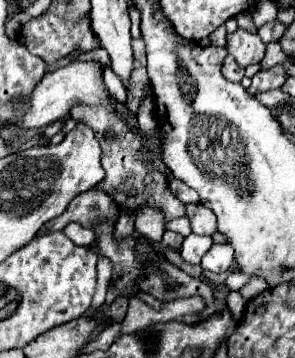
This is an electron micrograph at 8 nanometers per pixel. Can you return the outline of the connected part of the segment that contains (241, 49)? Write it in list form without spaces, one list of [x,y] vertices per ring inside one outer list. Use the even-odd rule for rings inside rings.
[[[238,28],[236,32],[228,34],[228,44],[226,44],[228,54],[236,58],[236,62],[246,68],[250,64],[258,64],[264,58],[266,44],[260,40],[258,34],[252,34],[248,30]]]

